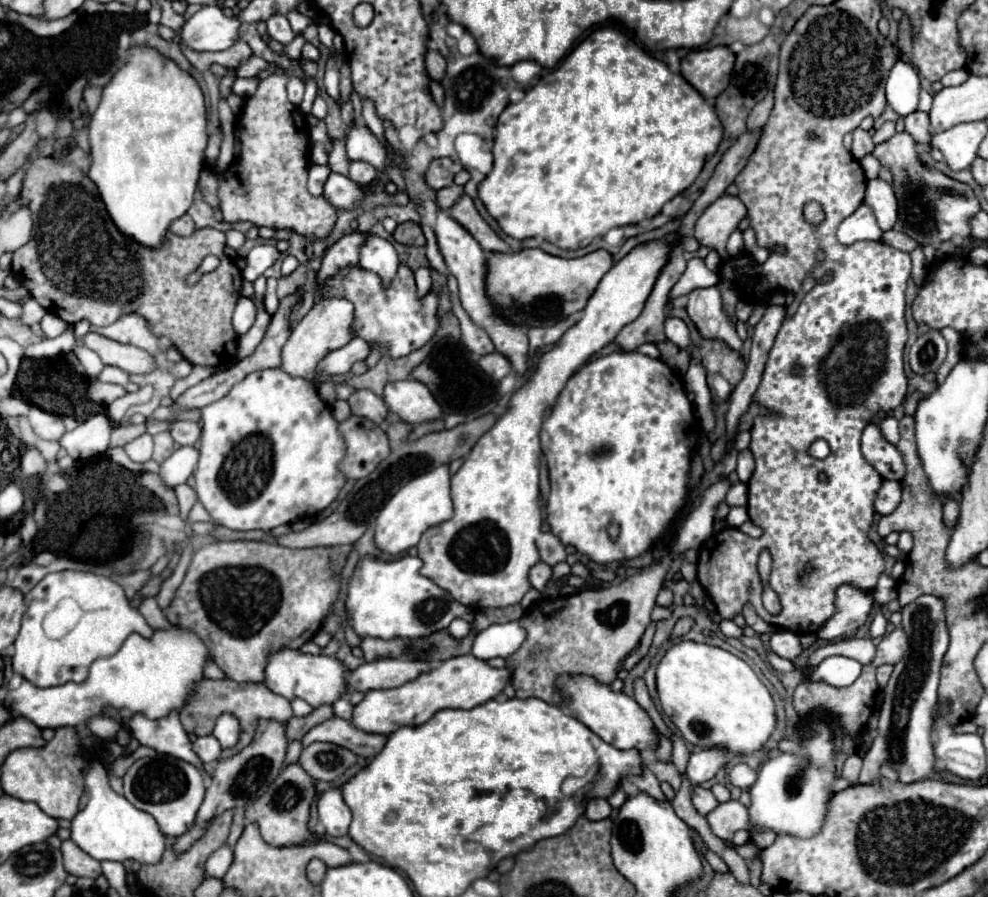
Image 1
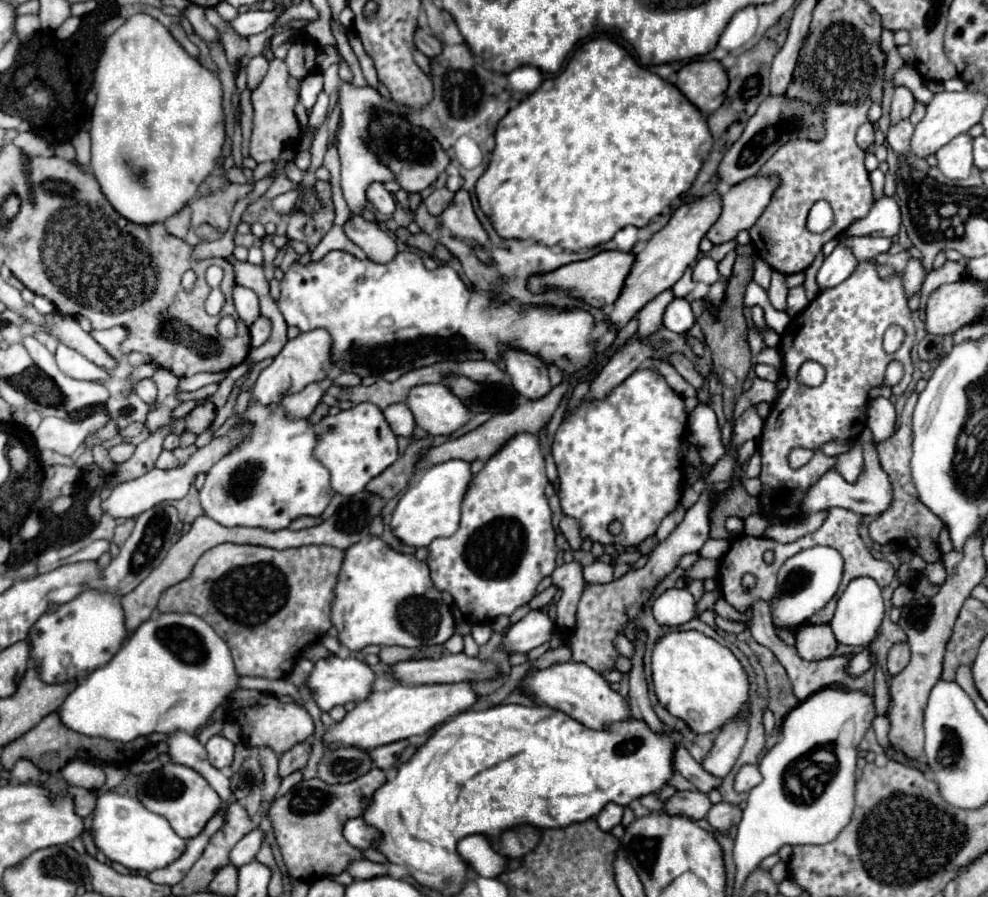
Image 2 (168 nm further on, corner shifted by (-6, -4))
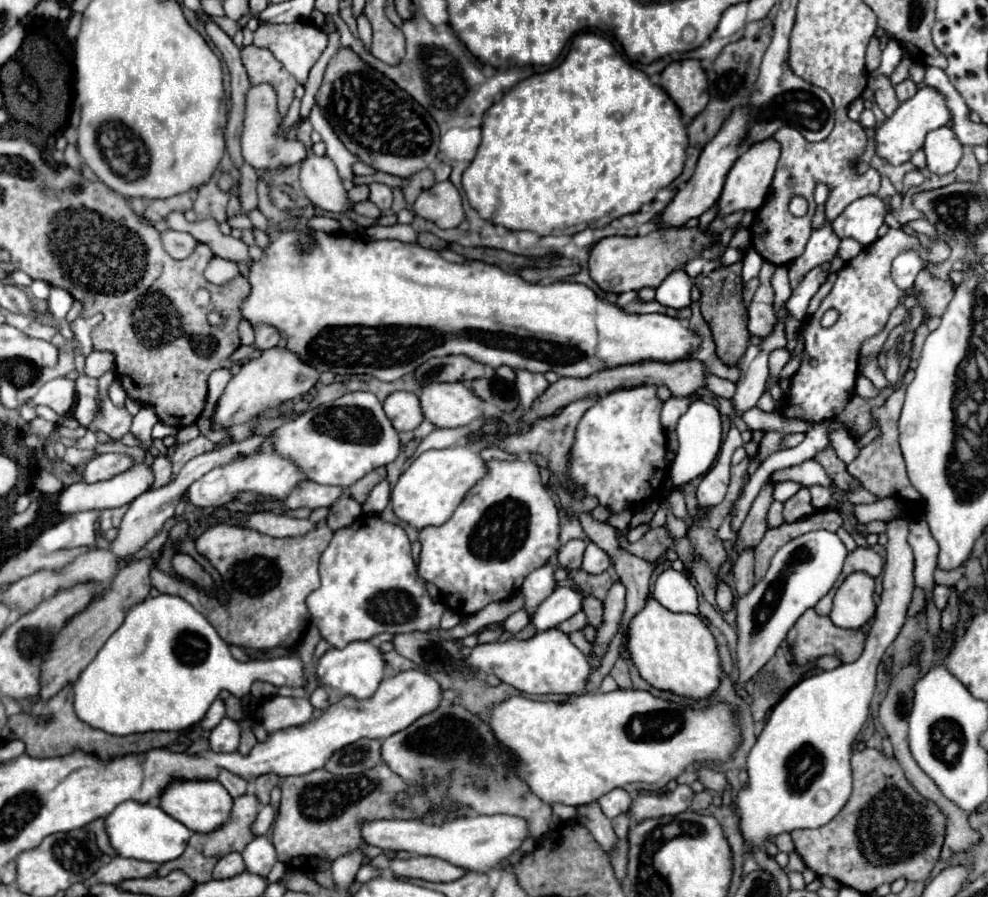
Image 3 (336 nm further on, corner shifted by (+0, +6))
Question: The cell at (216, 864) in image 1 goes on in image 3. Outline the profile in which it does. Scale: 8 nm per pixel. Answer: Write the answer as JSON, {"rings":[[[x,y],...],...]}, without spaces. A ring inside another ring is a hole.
{"rings":[[[272,803],[262,805],[262,809],[256,817],[256,823],[254,823],[254,835],[264,835],[270,829],[274,817],[276,817],[276,807]]]}

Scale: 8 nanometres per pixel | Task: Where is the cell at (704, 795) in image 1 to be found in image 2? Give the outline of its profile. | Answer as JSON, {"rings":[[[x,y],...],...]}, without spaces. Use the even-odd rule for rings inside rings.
{"rings":[[[678,791],[674,797],[666,801],[664,813],[668,815],[686,815],[690,819],[704,819],[710,811],[712,803],[702,791]]]}

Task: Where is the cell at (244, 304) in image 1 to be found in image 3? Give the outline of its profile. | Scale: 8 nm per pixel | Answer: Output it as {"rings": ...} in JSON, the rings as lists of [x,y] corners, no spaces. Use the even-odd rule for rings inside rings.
{"rings":[[[216,255],[208,261],[208,265],[206,265],[206,269],[204,269],[206,281],[216,283],[216,285],[234,279],[238,273],[240,273],[240,271],[238,271],[238,267],[236,267],[234,261],[228,261],[228,259],[222,259],[222,257],[216,257]]]}

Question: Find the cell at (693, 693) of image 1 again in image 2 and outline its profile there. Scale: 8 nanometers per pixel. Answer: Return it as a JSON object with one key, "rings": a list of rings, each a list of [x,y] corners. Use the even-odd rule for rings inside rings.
{"rings":[[[674,631],[662,637],[652,651],[652,681],[658,701],[666,707],[666,711],[678,719],[682,719],[690,731],[704,735],[712,731],[720,731],[726,723],[734,721],[740,713],[750,711],[750,681],[746,671],[734,653],[716,643],[714,639],[698,633],[698,631]]]}

